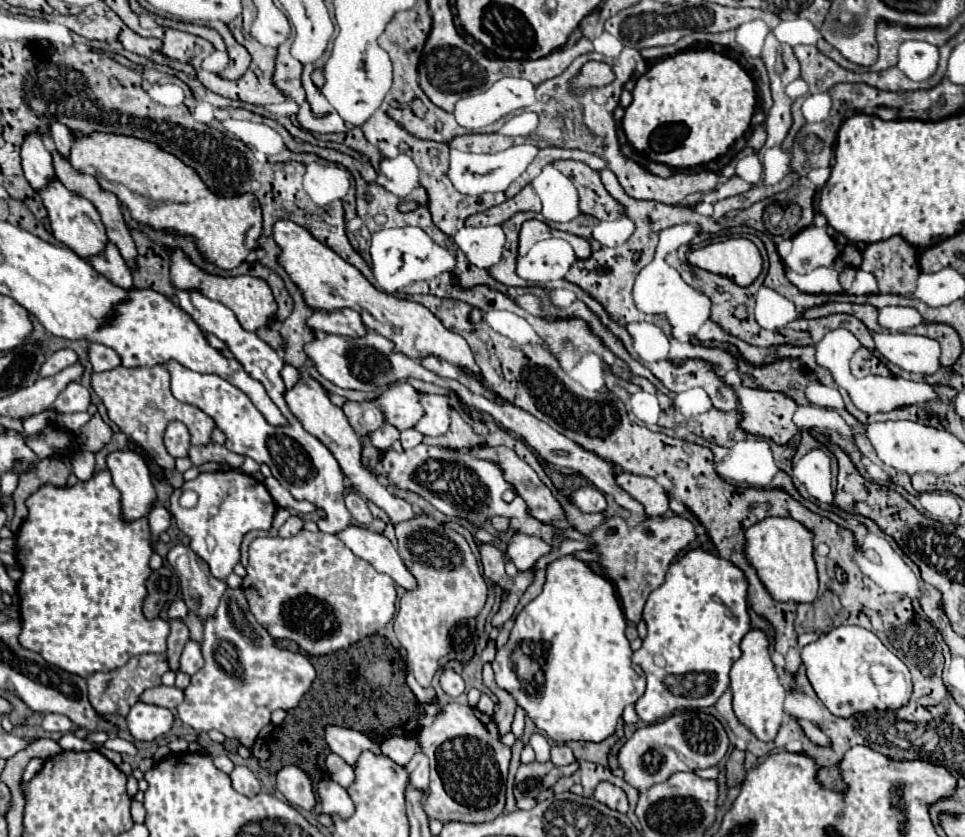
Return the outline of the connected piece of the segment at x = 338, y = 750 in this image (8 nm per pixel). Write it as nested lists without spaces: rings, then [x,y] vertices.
[[[326,727],[326,741],[330,745],[330,751],[340,755],[346,763],[350,763],[350,767],[354,767],[362,751],[374,751],[376,755],[380,755],[380,745],[372,743],[366,735],[352,729]]]

